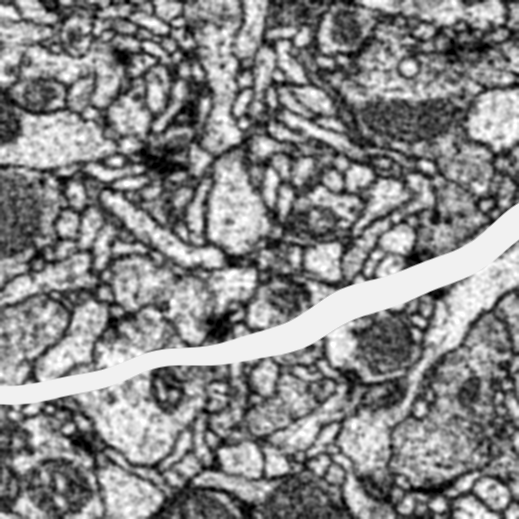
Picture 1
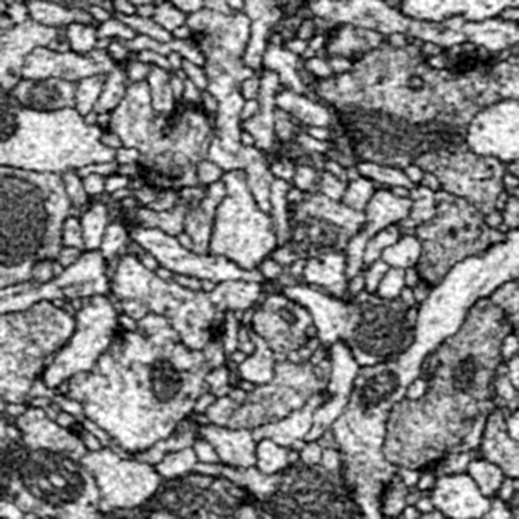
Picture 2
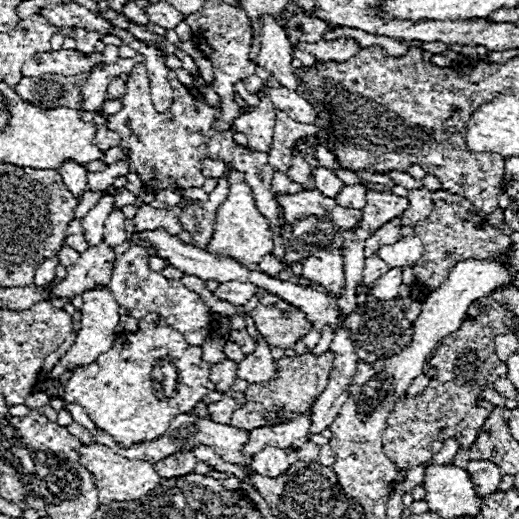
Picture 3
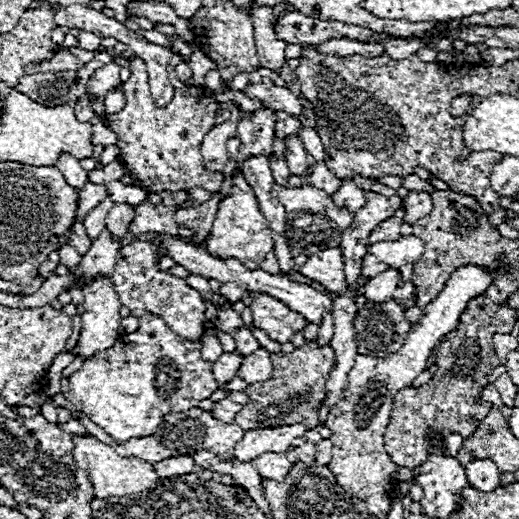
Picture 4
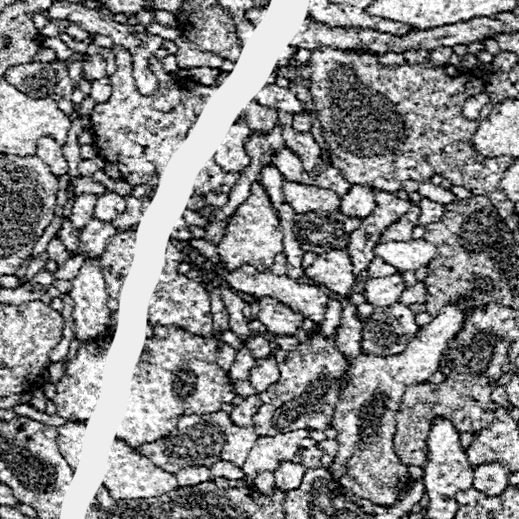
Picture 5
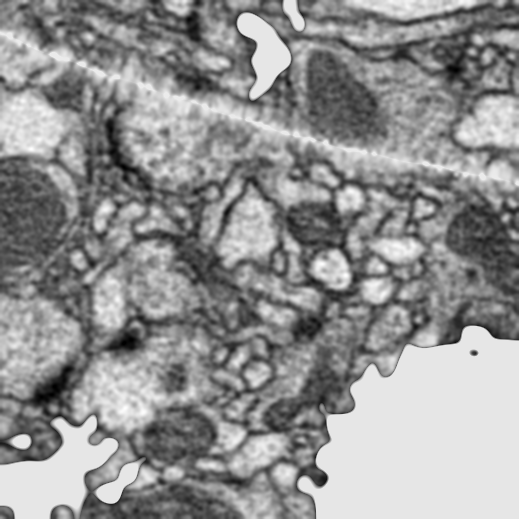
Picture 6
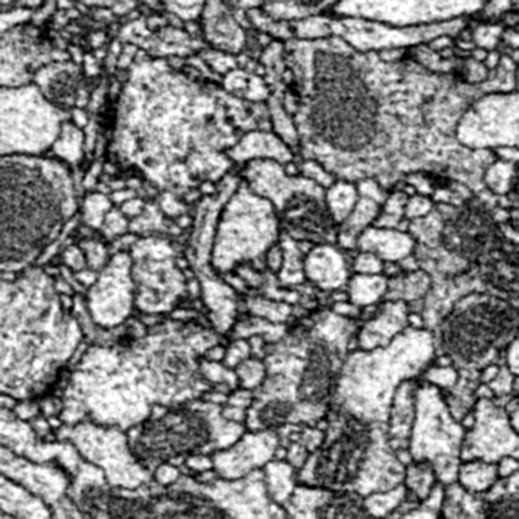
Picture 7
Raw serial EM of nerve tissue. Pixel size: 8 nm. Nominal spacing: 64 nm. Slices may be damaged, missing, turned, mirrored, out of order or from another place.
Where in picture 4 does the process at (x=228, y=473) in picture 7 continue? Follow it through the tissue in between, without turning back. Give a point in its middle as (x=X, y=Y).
(x=257, y=441)

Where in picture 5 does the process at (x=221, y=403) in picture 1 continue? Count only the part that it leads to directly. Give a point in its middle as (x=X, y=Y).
(x=243, y=364)

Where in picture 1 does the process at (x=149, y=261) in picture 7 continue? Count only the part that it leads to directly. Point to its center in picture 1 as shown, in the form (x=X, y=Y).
(x=195, y=308)

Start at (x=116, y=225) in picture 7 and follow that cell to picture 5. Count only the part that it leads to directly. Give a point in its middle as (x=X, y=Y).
(x=94, y=237)

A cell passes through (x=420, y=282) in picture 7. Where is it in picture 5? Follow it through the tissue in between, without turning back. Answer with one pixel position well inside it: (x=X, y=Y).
(x=412, y=296)

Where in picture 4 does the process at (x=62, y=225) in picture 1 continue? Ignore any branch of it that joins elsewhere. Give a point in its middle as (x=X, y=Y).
(x=82, y=243)

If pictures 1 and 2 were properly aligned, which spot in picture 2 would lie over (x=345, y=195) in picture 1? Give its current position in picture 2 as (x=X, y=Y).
(x=350, y=209)

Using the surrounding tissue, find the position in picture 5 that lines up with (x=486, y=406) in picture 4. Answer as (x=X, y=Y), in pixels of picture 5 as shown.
(x=496, y=410)

